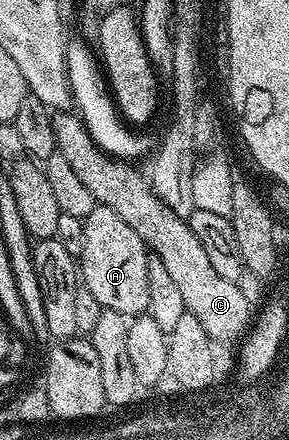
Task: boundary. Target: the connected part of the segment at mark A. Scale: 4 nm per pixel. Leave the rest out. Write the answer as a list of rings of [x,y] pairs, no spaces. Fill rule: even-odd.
[[[95,204],[94,209],[83,220],[84,235],[82,236],[82,250],[77,255],[78,271],[81,284],[90,292],[92,299],[100,303],[103,309],[111,309],[128,319],[145,314],[150,308],[148,299],[148,250],[146,244],[112,211],[112,207]]]

